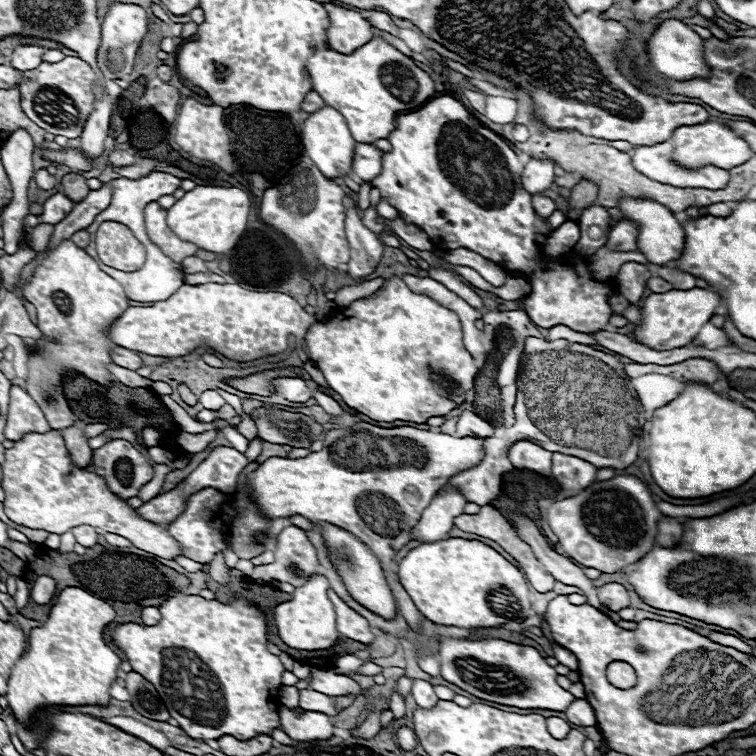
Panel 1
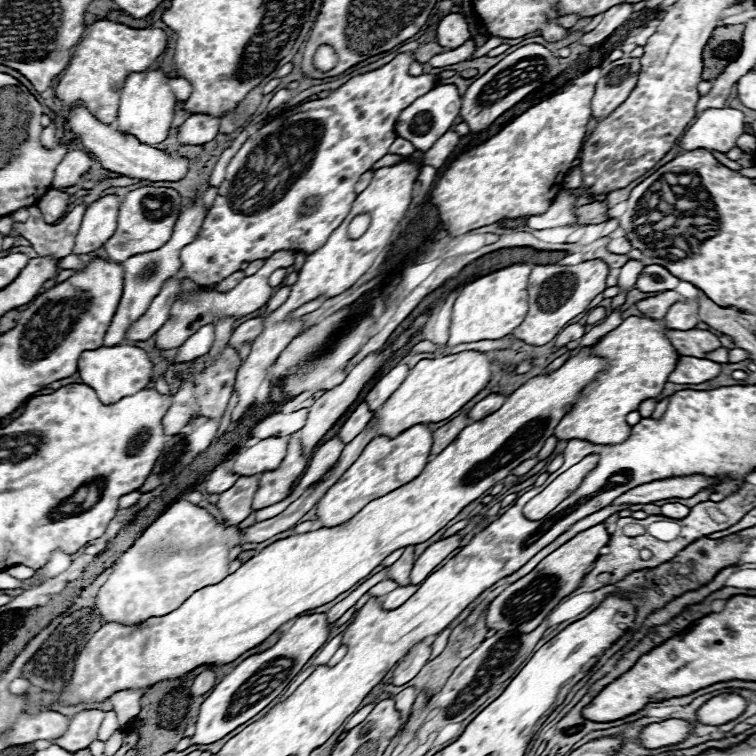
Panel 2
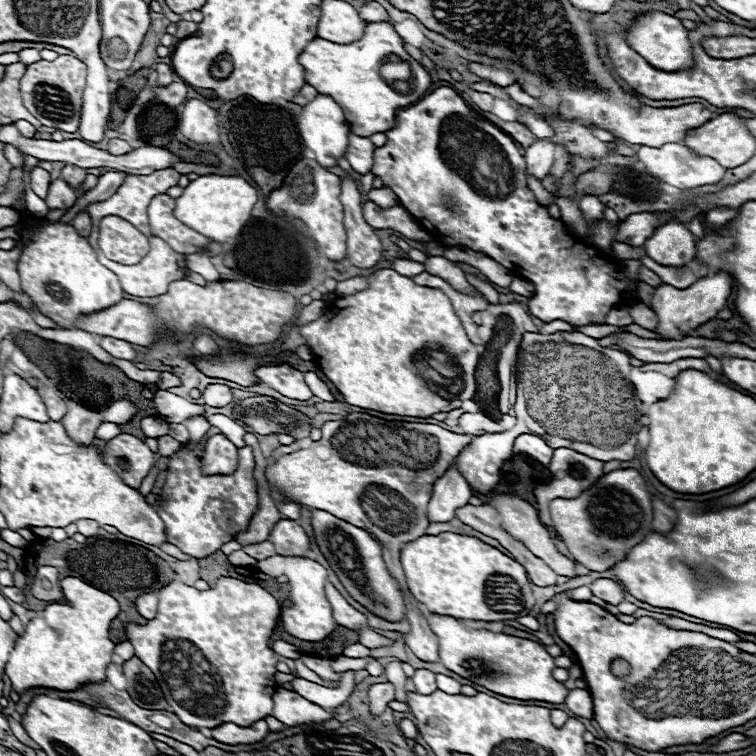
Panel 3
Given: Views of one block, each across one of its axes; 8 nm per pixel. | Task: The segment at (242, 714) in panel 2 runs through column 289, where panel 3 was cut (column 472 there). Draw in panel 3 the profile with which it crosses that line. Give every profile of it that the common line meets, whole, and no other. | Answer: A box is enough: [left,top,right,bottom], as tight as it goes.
[424,612,570,704]

